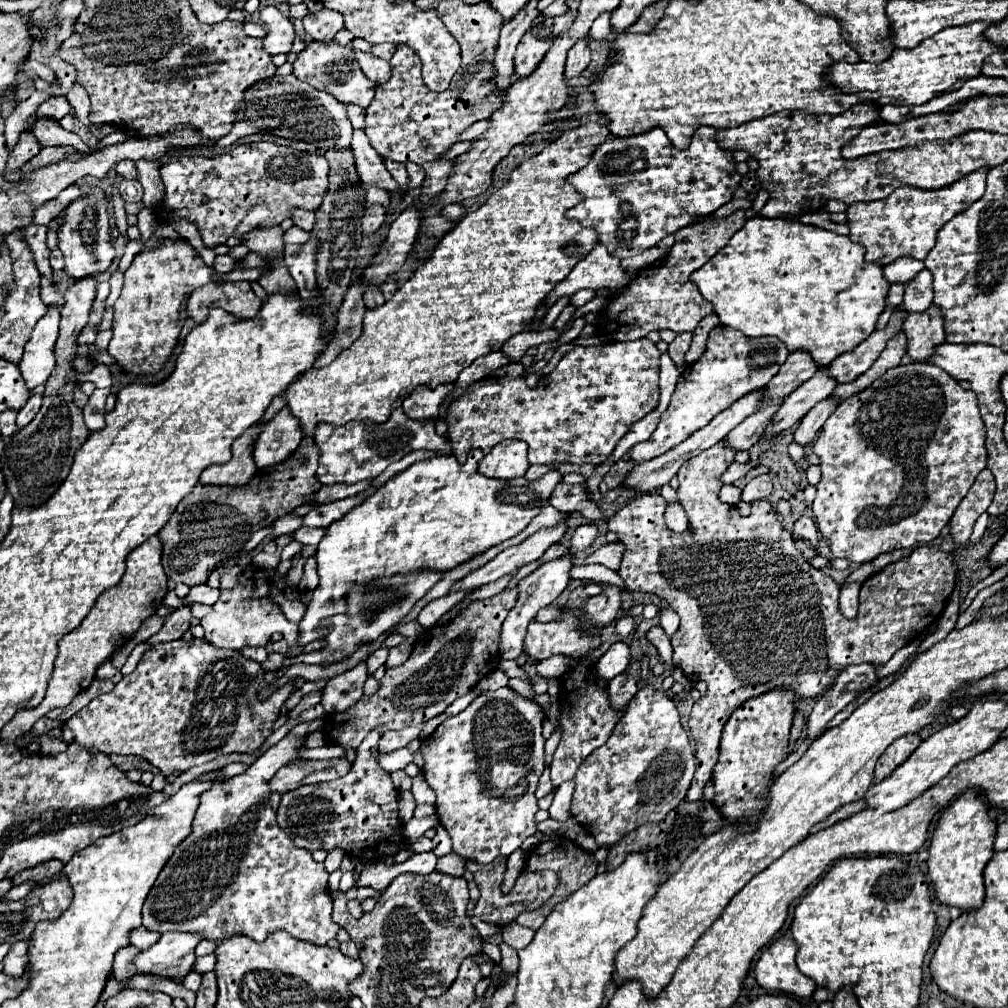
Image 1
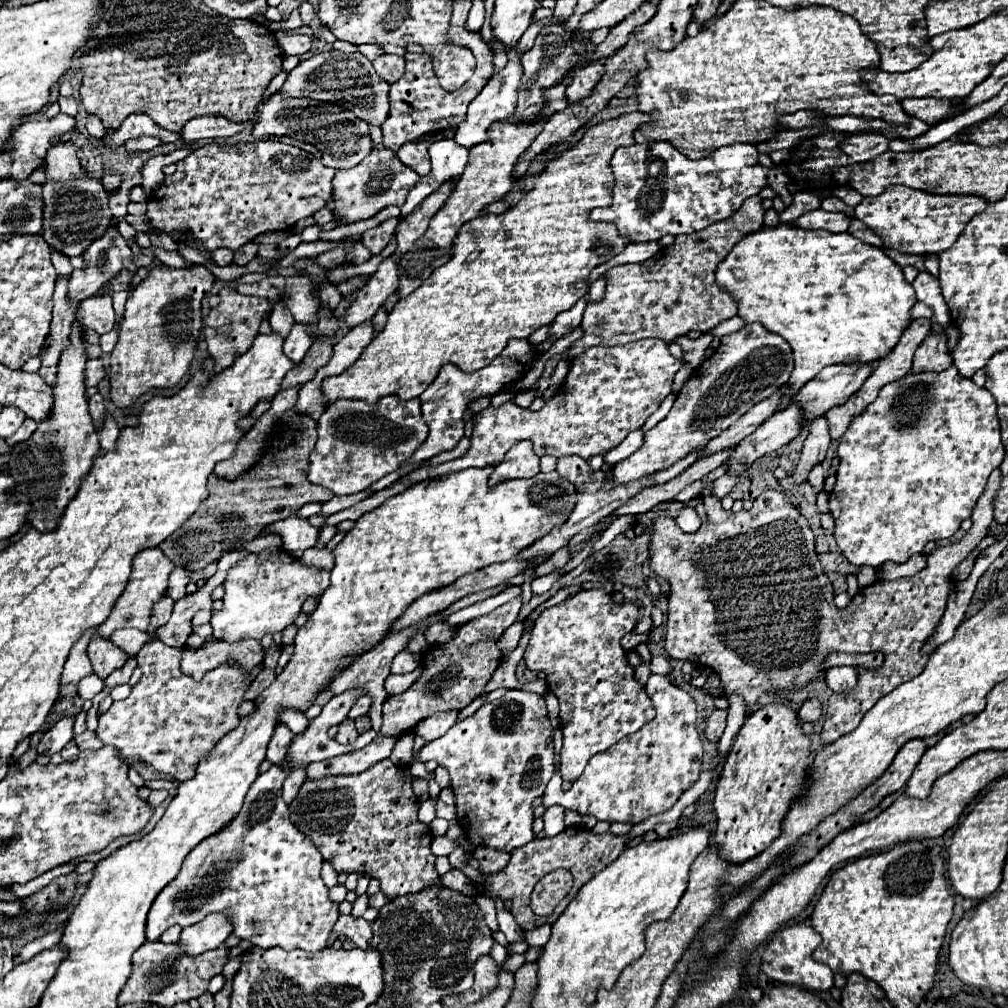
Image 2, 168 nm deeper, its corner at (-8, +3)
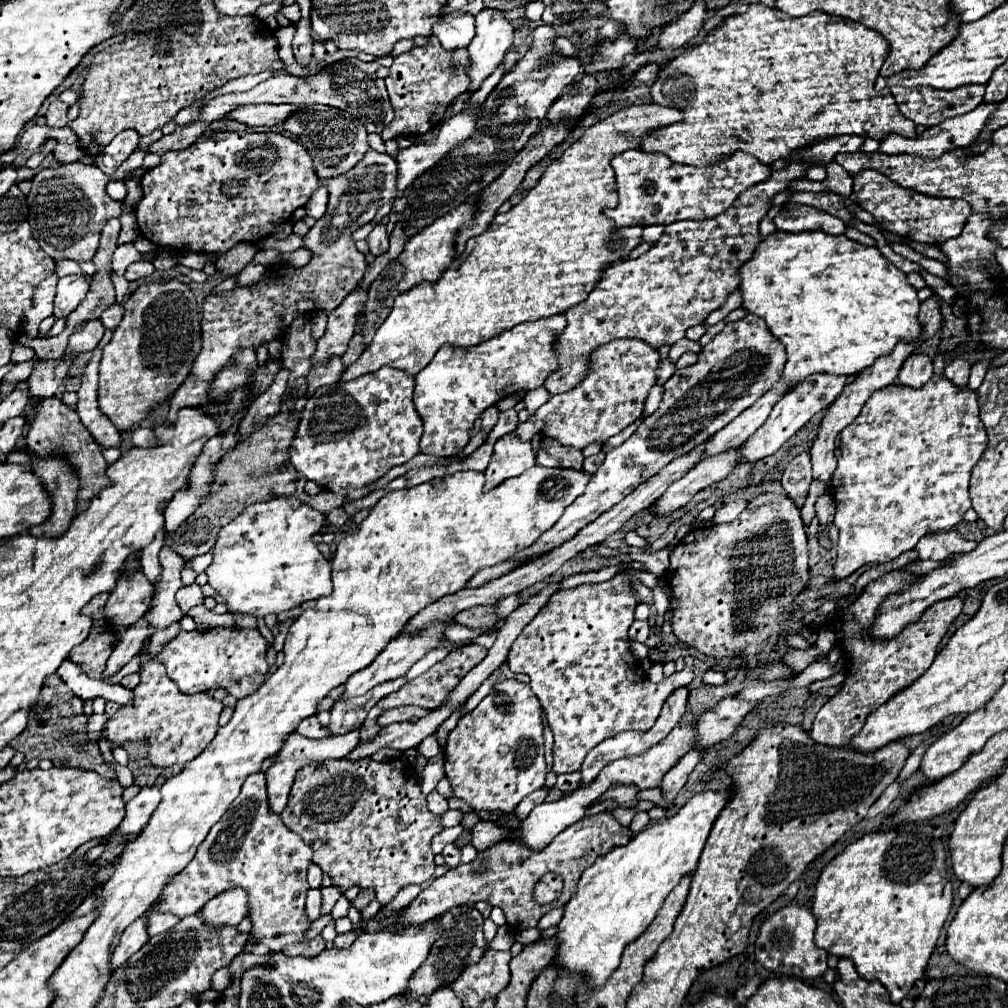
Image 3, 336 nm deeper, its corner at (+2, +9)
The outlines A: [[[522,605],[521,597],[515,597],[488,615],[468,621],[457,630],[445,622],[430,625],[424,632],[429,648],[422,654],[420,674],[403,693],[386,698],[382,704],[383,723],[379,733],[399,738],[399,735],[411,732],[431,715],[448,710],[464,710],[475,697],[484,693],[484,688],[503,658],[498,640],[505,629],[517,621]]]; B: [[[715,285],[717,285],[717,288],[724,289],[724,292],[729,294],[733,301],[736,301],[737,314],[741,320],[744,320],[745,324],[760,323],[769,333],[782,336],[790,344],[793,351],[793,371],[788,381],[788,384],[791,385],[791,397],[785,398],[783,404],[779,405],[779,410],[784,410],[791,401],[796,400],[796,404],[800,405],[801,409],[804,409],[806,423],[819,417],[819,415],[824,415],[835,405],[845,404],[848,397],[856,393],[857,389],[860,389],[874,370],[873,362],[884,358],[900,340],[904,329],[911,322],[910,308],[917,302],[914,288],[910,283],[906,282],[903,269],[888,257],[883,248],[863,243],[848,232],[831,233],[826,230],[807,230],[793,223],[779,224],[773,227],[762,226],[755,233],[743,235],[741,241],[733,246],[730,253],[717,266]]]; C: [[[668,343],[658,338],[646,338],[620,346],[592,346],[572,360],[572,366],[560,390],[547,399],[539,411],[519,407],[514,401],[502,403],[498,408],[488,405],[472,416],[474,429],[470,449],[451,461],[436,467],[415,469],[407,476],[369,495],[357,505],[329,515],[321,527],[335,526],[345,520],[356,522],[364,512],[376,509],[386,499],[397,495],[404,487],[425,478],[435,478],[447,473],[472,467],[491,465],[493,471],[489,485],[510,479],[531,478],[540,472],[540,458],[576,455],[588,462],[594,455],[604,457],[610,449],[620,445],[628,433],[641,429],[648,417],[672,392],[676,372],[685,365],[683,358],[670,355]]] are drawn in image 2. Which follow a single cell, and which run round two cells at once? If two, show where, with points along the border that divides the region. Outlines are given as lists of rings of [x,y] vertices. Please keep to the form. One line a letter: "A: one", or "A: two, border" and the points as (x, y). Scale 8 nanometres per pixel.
A: two, border (455, 630), (454, 634), (445, 642), (429, 646)
B: two, border (872, 363), (854, 360), (825, 366), (792, 397), (793, 399)
C: two, border (539, 458), (533, 452), (532, 443), (528, 439), (522, 439), (492, 467)

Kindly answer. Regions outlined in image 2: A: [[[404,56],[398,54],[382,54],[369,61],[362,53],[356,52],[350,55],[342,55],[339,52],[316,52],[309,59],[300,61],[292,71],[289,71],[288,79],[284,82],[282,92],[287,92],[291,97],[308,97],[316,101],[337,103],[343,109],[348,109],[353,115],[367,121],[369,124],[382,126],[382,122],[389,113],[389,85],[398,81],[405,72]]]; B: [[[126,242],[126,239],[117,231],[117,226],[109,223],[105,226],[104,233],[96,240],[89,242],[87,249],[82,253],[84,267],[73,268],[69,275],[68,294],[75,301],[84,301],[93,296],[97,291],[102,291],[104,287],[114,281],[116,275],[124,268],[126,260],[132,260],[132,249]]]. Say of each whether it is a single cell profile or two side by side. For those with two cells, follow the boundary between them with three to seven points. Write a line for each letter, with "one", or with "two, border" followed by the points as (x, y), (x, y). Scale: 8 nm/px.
A: two, border (371, 61), (373, 68), (389, 84)
B: one

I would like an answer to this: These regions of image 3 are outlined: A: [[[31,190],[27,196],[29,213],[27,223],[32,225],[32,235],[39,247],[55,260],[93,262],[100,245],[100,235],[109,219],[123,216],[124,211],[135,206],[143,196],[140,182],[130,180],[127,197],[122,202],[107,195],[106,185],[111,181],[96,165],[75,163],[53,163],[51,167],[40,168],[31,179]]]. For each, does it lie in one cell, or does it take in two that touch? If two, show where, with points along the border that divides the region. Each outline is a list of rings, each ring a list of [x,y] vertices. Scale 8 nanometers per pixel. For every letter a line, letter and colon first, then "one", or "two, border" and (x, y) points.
A: one

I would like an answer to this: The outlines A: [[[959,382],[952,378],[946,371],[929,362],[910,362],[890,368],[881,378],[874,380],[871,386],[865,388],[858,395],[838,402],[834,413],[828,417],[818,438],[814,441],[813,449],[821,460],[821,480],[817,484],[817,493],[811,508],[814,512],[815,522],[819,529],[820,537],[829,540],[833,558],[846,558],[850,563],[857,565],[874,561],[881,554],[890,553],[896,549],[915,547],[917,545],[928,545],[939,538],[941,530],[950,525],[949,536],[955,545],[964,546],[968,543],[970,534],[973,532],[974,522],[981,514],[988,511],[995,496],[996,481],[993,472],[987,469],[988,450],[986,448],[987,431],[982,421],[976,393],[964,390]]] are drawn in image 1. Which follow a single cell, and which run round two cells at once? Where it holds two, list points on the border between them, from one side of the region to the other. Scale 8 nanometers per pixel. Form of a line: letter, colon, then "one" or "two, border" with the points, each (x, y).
A: two, border (986, 469), (975, 478), (968, 491), (959, 501), (949, 523)

